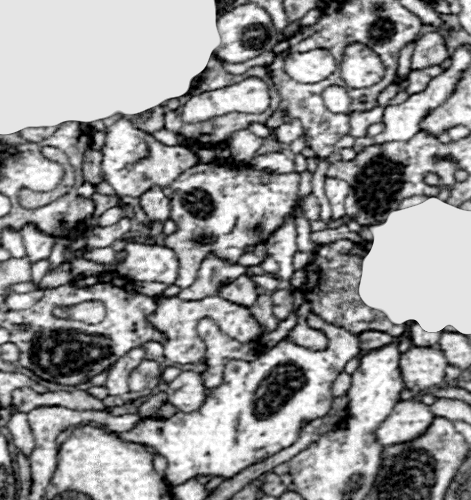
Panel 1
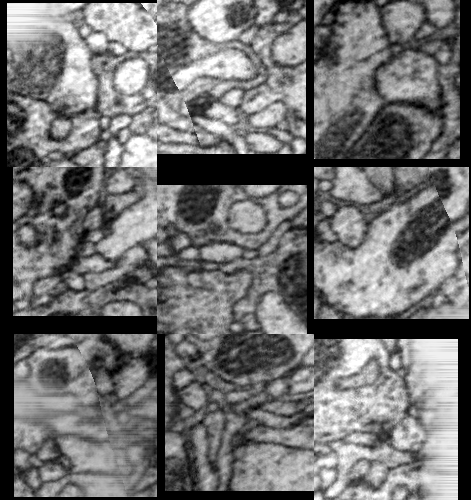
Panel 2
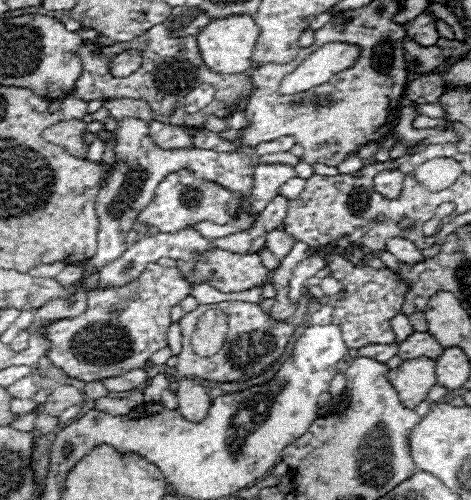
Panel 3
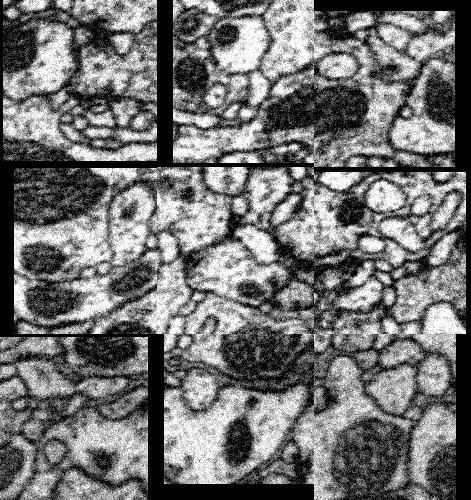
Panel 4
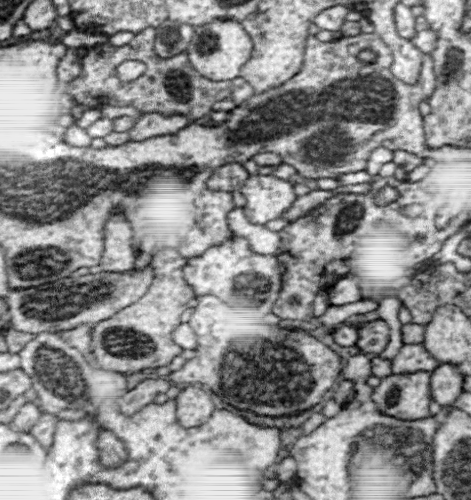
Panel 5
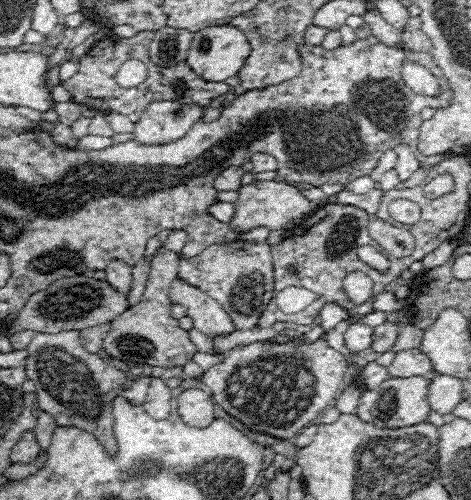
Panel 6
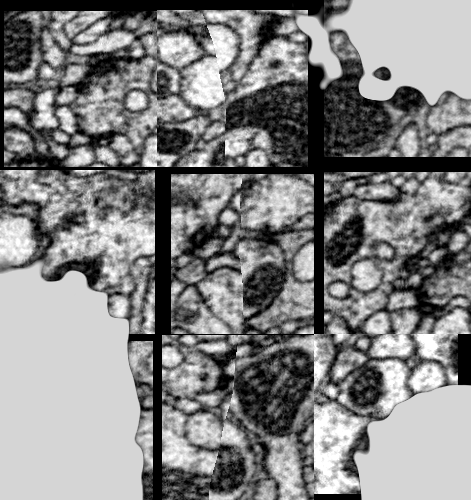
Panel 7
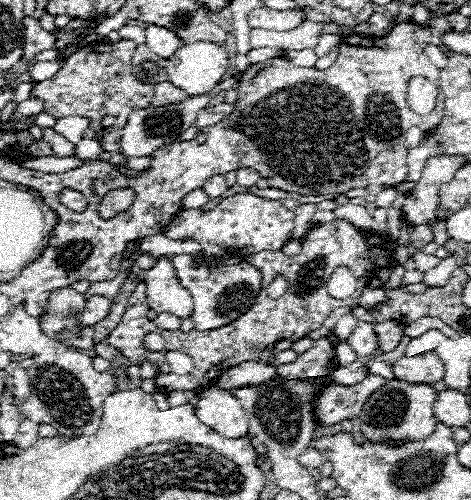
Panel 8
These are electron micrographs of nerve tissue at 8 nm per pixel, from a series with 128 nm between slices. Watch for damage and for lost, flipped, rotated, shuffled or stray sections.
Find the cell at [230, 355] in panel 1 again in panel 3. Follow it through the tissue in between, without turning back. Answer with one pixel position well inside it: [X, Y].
[211, 334]

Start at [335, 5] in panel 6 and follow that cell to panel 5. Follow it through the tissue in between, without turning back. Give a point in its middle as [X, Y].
[333, 19]

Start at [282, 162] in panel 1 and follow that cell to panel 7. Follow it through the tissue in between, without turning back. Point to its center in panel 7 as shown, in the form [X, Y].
[273, 206]

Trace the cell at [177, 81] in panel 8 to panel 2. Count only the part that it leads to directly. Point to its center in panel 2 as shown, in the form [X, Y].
[221, 16]

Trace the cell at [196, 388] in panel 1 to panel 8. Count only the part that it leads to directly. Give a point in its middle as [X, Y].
[222, 412]

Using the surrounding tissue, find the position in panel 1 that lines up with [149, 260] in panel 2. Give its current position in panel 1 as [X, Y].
[456, 123]

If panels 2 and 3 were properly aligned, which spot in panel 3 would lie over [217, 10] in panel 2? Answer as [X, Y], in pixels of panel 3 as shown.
[230, 35]

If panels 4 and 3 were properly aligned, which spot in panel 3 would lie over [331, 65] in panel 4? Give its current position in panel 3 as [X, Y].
[347, 55]

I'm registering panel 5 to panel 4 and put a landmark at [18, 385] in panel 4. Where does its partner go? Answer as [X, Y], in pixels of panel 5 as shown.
[28, 381]

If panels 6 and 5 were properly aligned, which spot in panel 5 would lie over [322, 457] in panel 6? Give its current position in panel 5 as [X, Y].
[322, 457]

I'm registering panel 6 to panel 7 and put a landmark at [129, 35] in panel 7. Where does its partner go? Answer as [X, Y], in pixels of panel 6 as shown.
[125, 8]

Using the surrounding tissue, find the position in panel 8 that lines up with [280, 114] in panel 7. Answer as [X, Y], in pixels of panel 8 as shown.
[271, 127]

